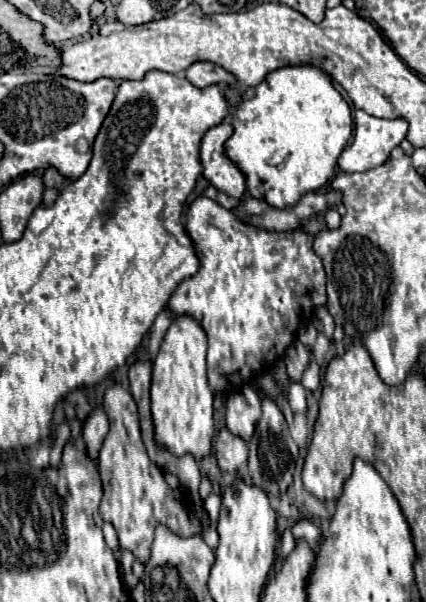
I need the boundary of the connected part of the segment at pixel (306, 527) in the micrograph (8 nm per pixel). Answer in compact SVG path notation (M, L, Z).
M300 520L300 522L296 522L296 524L292 526L292 534L294 534L296 540L298 540L298 538L304 538L314 550L320 550L322 530L320 530L314 522L310 522L310 520Z

